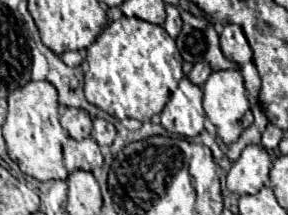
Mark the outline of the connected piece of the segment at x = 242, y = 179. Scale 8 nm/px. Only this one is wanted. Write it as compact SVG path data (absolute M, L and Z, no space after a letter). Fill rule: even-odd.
M248 145L240 159L234 161L232 169L226 177L226 187L232 193L254 195L268 181L268 171L272 167L272 159L262 145Z

